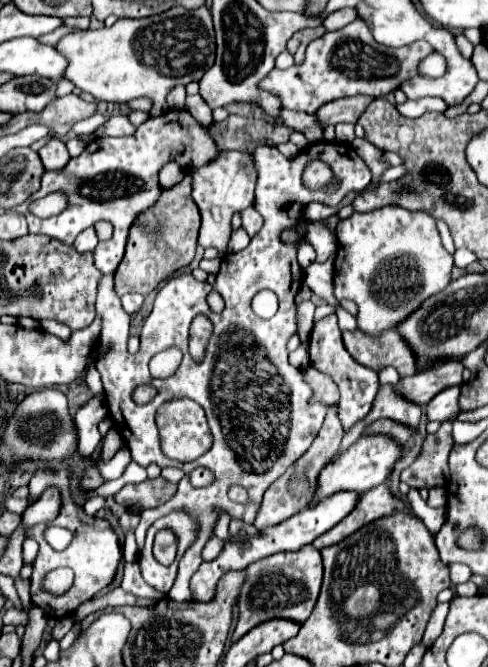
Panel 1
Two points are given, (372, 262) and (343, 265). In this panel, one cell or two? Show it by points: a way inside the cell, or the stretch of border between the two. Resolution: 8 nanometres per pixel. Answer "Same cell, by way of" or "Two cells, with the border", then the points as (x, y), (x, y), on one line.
Same cell, by way of (348, 271)

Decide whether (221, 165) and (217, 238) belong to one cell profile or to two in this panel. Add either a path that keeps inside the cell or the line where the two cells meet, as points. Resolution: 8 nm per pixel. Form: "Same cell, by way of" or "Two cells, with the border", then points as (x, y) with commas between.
Same cell, by way of (223, 226)

